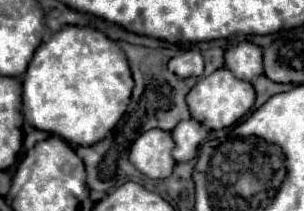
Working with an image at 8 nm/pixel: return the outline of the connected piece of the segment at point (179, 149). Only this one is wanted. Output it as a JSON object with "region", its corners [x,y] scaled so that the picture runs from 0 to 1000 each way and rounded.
{"region":[[[638,559],[592,578],[592,597],[579,597],[579,616],[566,616],[566,654],[579,673],[579,701],[566,720],[579,768],[618,768],[651,730],[651,701],[684,664],[691,616],[645,578]]]}

